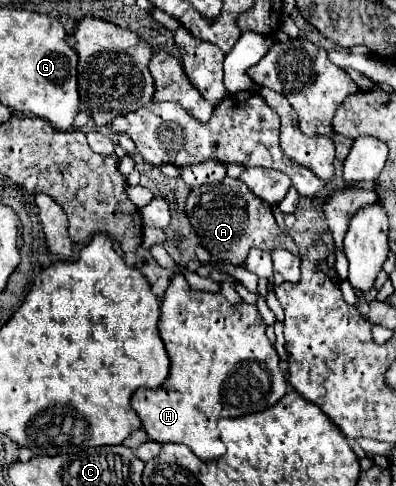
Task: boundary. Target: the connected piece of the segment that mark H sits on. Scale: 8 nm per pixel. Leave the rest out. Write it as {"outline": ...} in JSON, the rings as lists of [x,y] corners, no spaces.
{"outline":[[[175,274],[161,302],[159,334],[171,360],[171,370],[161,390],[139,388],[131,396],[131,408],[141,418],[143,430],[153,442],[185,444],[201,460],[217,460],[225,454],[225,444],[219,440],[217,420],[261,412],[279,402],[287,392],[285,376],[279,368],[279,356],[265,336],[265,322],[253,304],[231,306],[223,294],[193,290],[183,274]]]}

